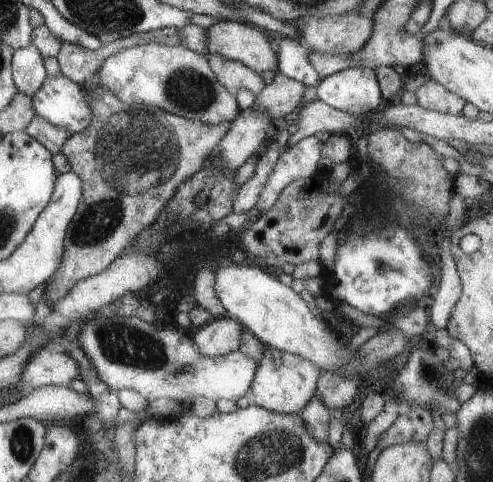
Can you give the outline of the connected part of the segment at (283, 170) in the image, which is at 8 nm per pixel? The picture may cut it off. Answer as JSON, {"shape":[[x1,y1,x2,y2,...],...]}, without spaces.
{"shape":[[310,135,289,146,278,157,254,207,260,213,268,212,278,200,280,191,293,180,311,177,319,169,318,161,323,158,322,145,318,137]]}

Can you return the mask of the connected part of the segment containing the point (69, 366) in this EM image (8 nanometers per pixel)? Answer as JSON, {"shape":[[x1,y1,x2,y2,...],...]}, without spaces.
{"shape":[[44,347,38,349,28,359,20,380,26,384,28,389,37,389,52,385,68,387,75,378,79,378,79,366,75,364,72,357,66,353,51,353,50,350,46,350]]}

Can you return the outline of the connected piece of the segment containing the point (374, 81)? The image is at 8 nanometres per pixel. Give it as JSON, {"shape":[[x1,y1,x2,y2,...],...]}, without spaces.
{"shape":[[350,67,323,78,316,98,335,109,362,116,376,110,383,96,375,69]]}

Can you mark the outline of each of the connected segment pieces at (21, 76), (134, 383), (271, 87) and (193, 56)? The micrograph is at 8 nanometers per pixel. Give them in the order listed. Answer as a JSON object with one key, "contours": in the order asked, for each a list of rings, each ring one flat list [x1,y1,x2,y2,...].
{"contours":[[[32,44,19,48,14,52,11,66,18,92,23,92,32,98,47,79,41,52]],[[138,316,94,317,77,334,77,344,89,356,97,377,115,391,128,388,140,393,146,400,168,398,188,406,196,397,206,397,213,401,228,399,236,403,251,388,259,360,246,356,240,349,221,357,209,357,199,353,196,343,178,329,158,328]],[[278,70,273,79,257,94,254,105,266,109,271,119,280,118,303,104,304,90,306,85,288,78]],[[154,42,122,48,102,63,98,74,98,84,116,94,126,105,154,107,179,117,209,125,219,125,226,121,231,122,241,111,235,95,217,80,216,74,209,65,209,59,203,54,198,54,186,48,186,46]]]}

